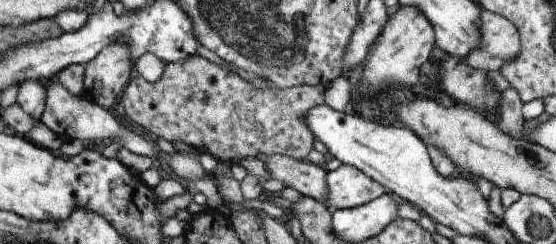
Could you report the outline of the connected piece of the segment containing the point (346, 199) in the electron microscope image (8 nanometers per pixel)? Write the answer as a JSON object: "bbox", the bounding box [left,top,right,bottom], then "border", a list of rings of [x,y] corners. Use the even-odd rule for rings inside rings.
{"bbox":[325,165,386,211],"border":[[[351,165],[327,173],[325,206],[331,211],[357,208],[385,194],[386,188]]]}

